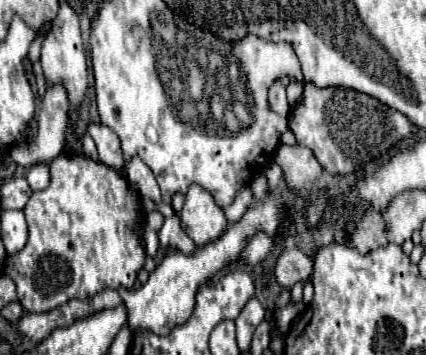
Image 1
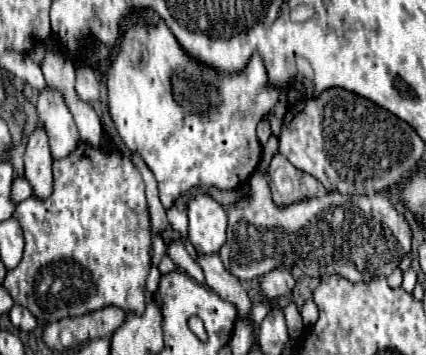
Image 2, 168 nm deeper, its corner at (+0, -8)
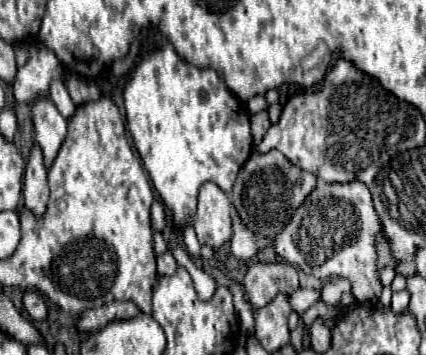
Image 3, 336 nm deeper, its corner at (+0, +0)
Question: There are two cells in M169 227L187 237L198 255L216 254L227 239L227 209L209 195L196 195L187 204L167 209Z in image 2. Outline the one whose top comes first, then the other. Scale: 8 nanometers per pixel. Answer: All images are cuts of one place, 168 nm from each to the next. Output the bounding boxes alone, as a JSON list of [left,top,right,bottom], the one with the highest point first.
[[186,195,227,255],[167,203,189,237]]

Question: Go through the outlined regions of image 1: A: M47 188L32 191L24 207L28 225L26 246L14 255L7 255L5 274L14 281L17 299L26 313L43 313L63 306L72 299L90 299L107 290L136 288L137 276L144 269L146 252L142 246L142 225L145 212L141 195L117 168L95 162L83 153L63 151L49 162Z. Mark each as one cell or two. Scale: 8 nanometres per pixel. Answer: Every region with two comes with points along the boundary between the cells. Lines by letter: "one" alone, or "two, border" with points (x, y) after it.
A: one

